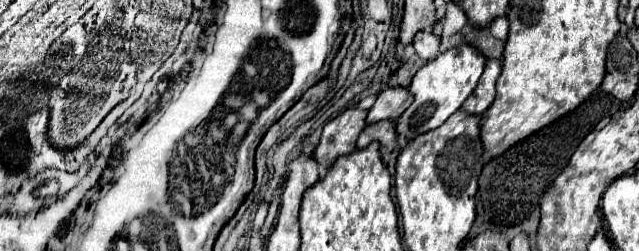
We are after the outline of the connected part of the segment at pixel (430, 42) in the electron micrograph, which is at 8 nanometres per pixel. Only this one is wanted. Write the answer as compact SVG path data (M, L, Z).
M421 31L413 37L413 47L421 59L431 61L439 55L439 37L431 31Z

